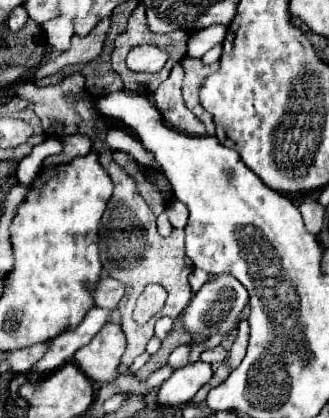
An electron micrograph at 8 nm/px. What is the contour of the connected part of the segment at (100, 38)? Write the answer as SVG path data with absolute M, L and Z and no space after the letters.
M110 17L102 19L86 37L78 37L74 35L72 39L72 47L64 53L60 53L56 59L48 61L46 65L42 65L34 77L34 81L46 77L46 75L52 75L56 71L60 71L62 67L66 65L74 65L74 63L88 63L92 61L94 57L100 55L102 51L102 45L104 45L104 39L106 39L106 33L108 33L108 27L110 27Z

